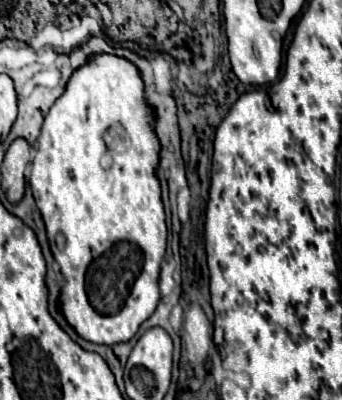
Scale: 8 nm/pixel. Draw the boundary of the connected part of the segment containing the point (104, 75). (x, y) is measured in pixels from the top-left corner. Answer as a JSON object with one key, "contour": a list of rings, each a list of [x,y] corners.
{"contour":[[[94,56],[72,74],[66,92],[50,108],[30,168],[30,188],[64,278],[58,296],[60,312],[78,336],[94,344],[128,342],[160,300],[158,276],[166,250],[166,222],[160,184],[154,176],[160,144],[158,138],[148,138],[148,120],[152,122],[154,116],[144,104],[144,84],[138,68],[126,60],[126,72],[120,72],[118,56]]]}

